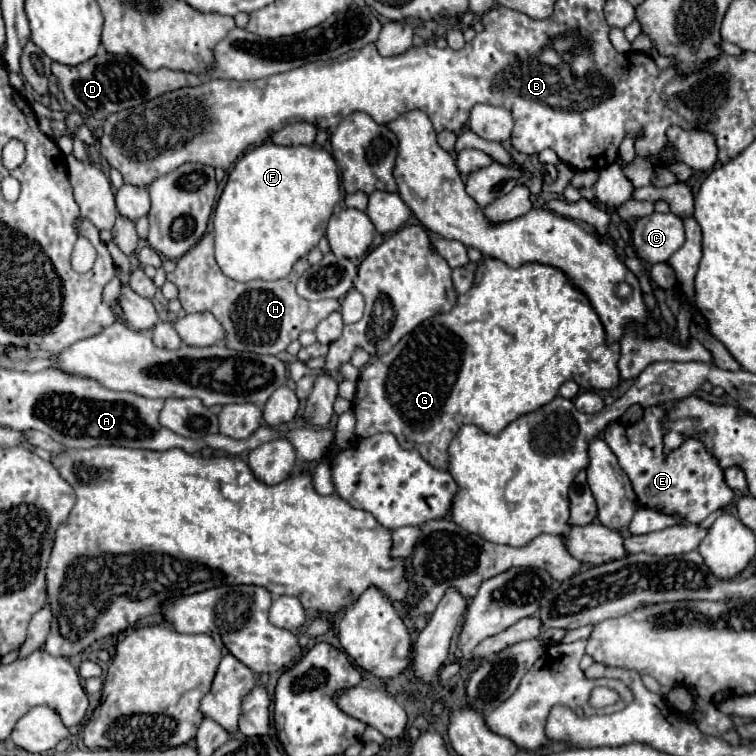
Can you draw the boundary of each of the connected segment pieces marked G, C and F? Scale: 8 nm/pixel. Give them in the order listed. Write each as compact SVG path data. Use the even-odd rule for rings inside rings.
M483 258L481 264L477 266L471 290L457 298L457 304L455 304L455 308L451 312L437 314L437 316L425 320L413 332L403 336L403 340L389 354L385 354L379 360L373 360L371 364L367 364L361 370L359 380L357 380L357 400L355 400L355 416L357 416L355 434L359 438L365 438L365 436L373 436L377 432L391 432L391 434L397 436L397 440L399 440L399 444L403 448L417 450L431 466L435 466L439 470L447 470L447 462L449 462L447 446L453 440L455 432L463 424L477 424L489 434L499 434L507 424L511 424L521 414L533 412L533 410L541 408L543 404L551 402L557 396L559 386L563 382L567 382L567 380L575 380L581 390L585 390L585 388L587 390L609 390L609 388L613 388L613 386L617 386L621 382L619 380L619 370L617 370L617 360L619 360L619 346L617 344L607 346L605 330L603 330L603 324L601 324L597 312L593 310L593 306L587 300L587 296L569 282L565 272L561 272L555 266L535 264L535 262L523 264L519 268L511 268L511 266L507 266L505 262L501 262L497 258Z
M653 212L651 216L637 218L631 232L637 256L647 264L667 262L685 242L683 222L675 214Z
M265 142L245 152L231 170L214 210L214 255L219 268L237 282L285 278L293 264L307 256L307 252L325 236L327 220L339 198L337 162L321 146L277 146L273 142Z

